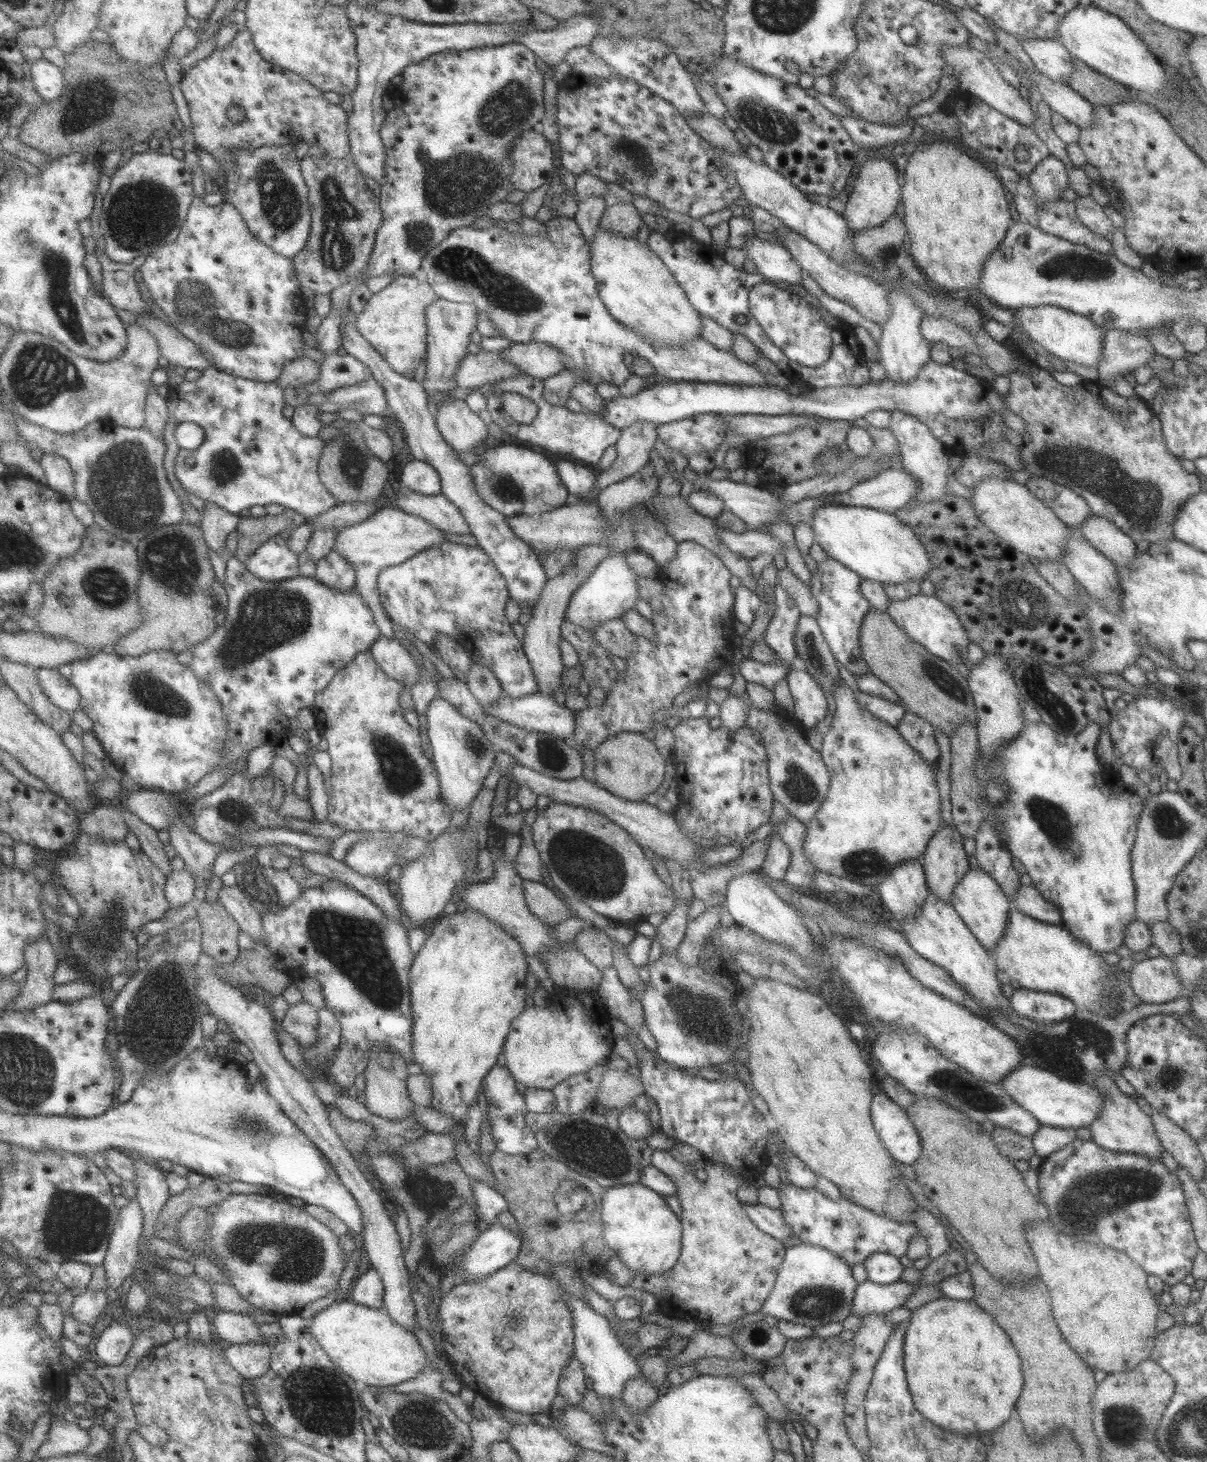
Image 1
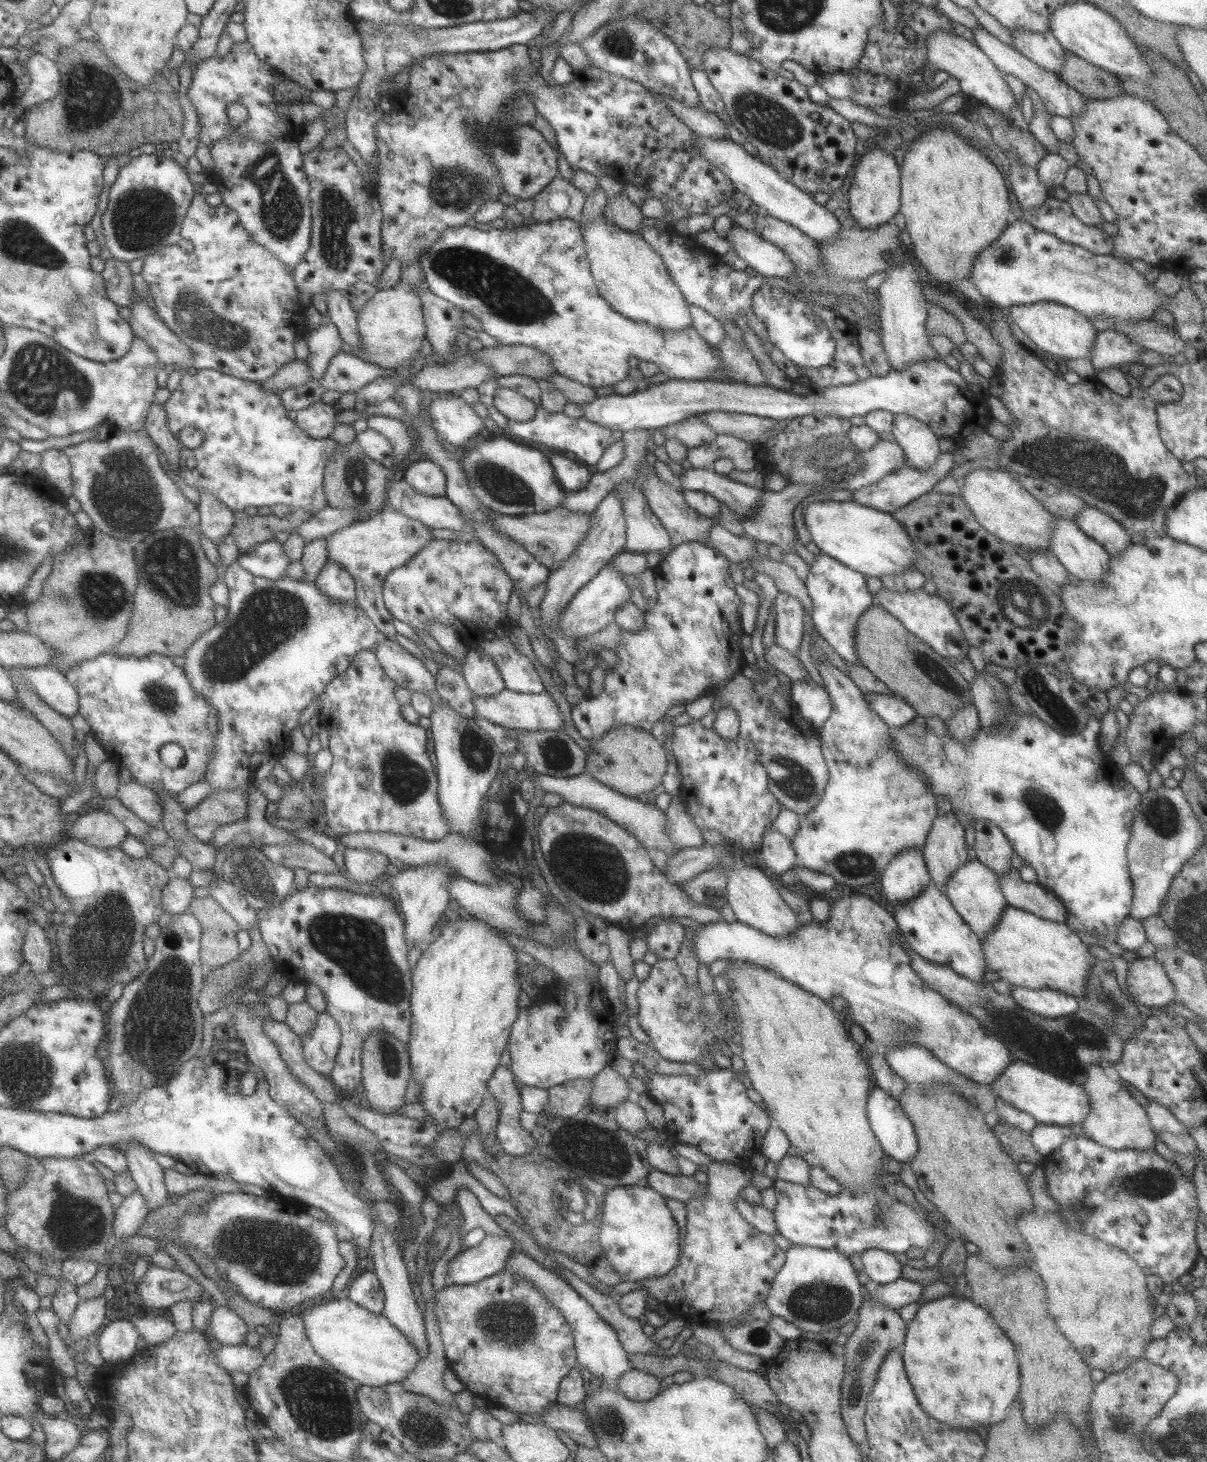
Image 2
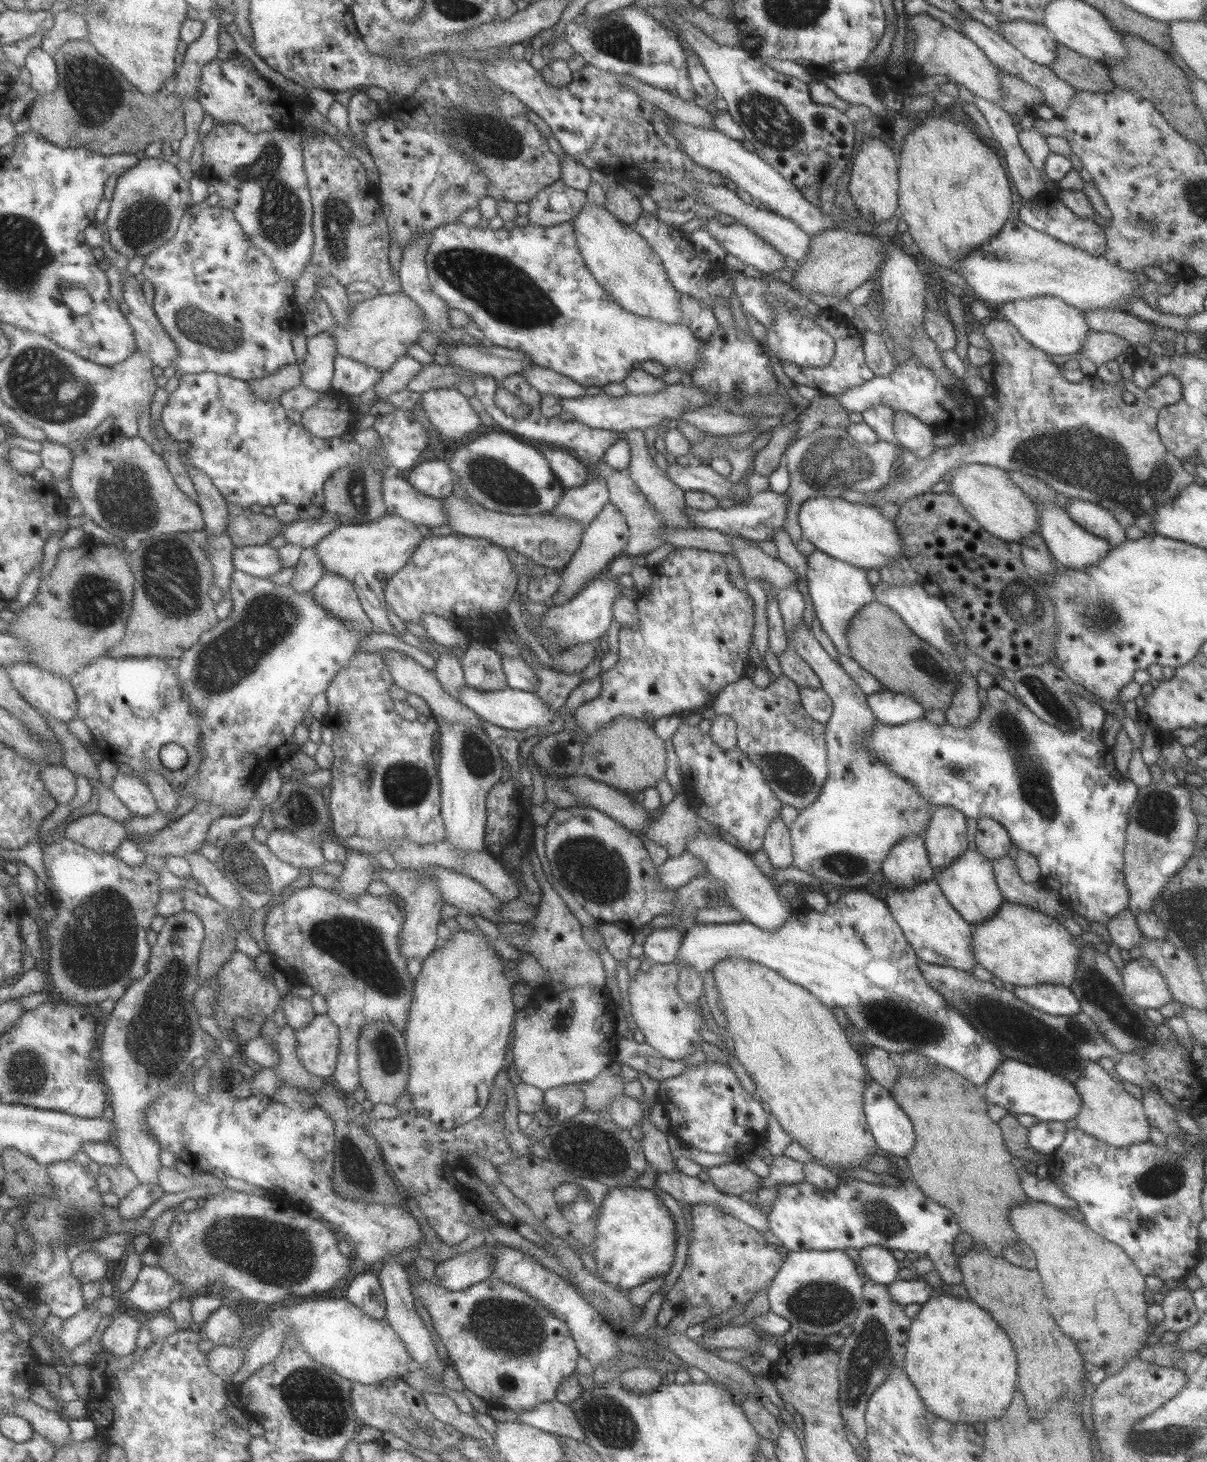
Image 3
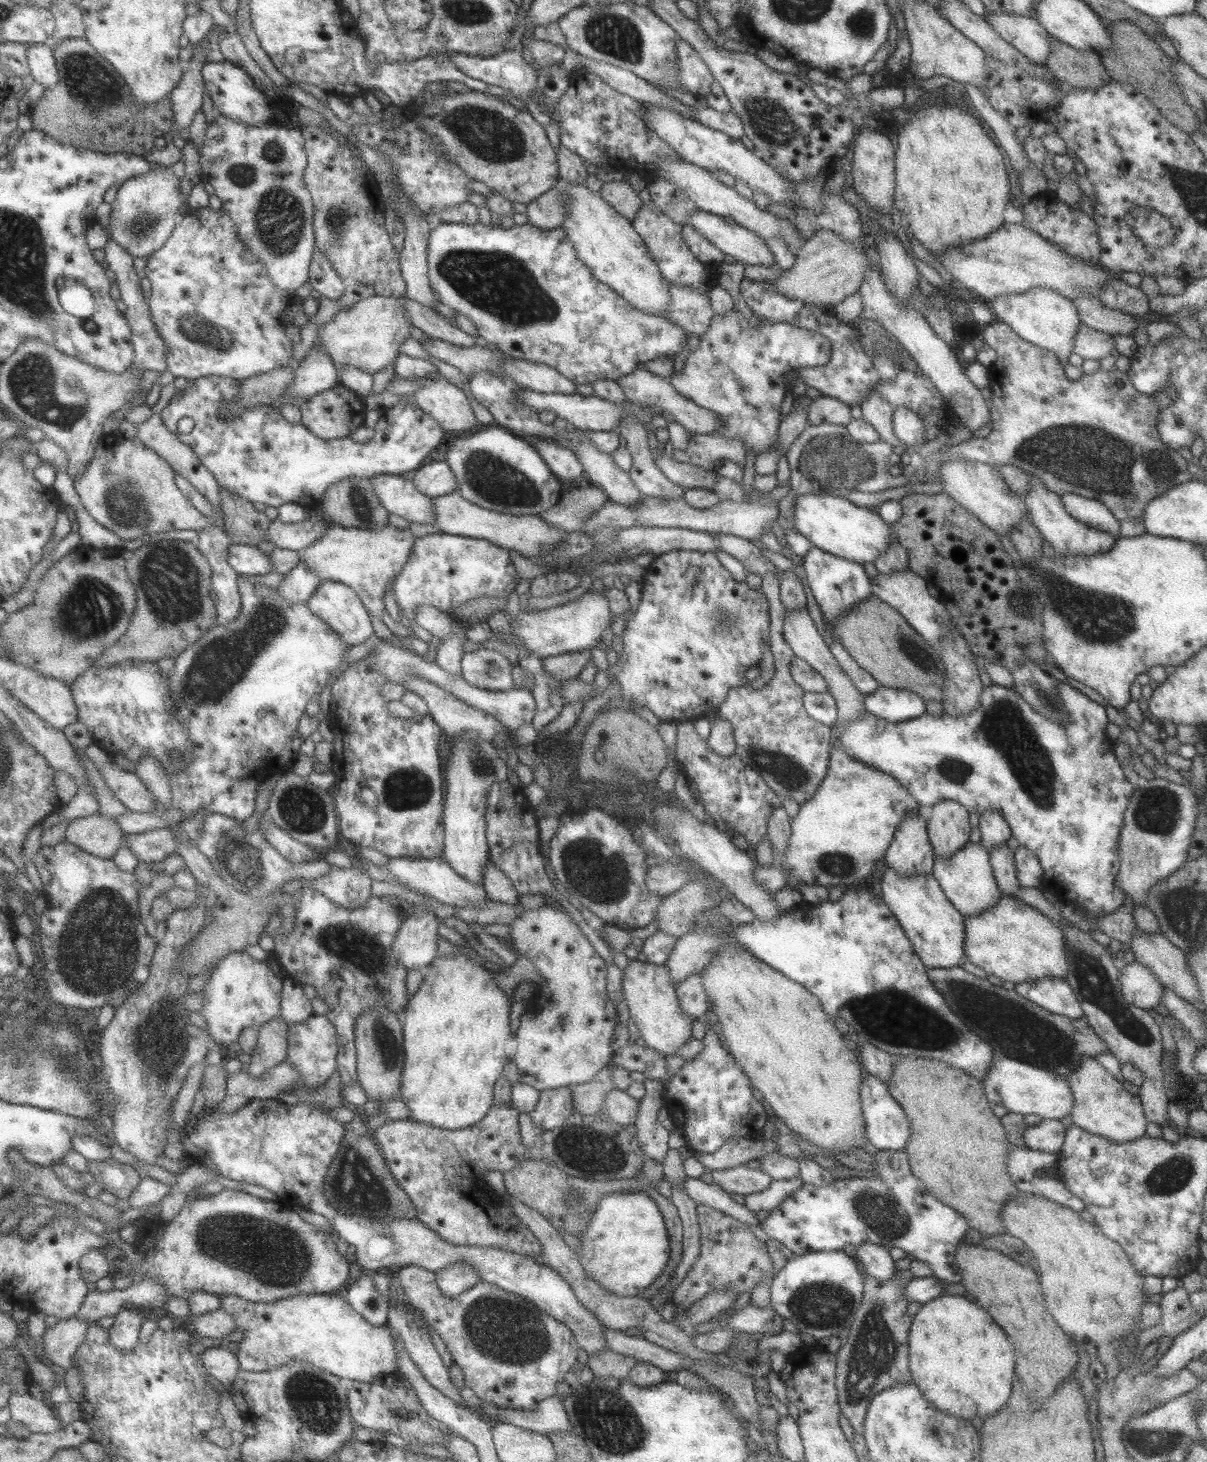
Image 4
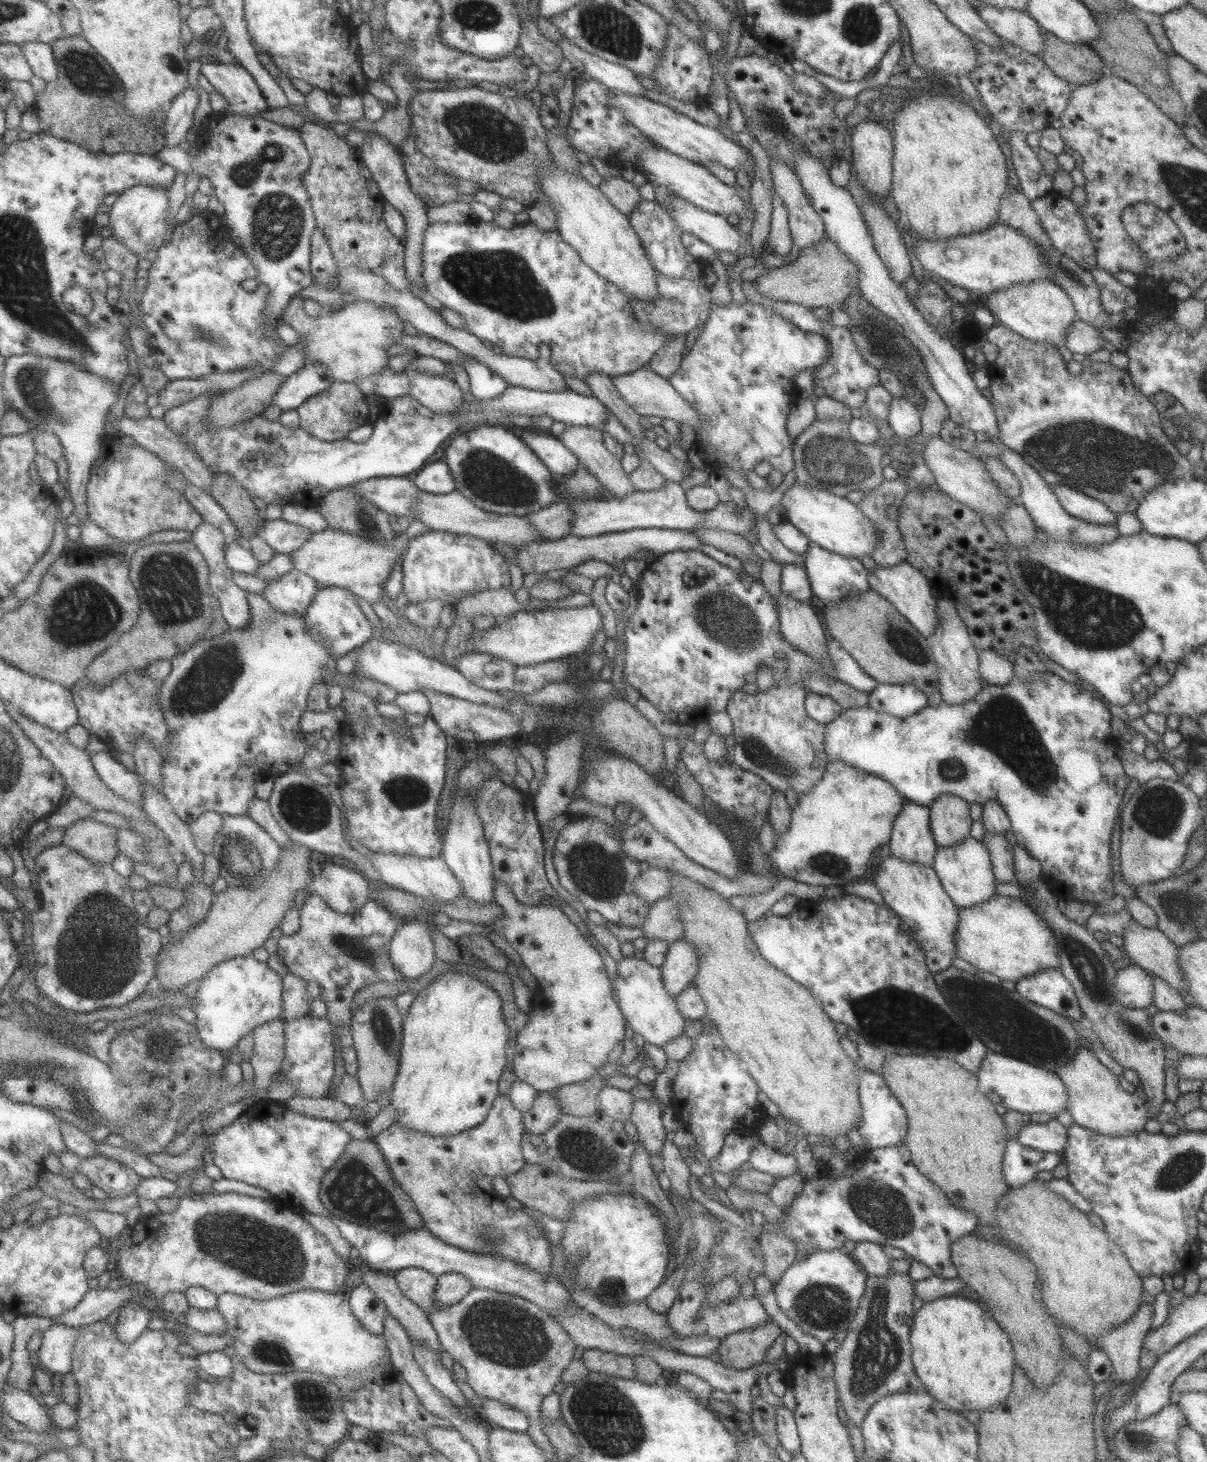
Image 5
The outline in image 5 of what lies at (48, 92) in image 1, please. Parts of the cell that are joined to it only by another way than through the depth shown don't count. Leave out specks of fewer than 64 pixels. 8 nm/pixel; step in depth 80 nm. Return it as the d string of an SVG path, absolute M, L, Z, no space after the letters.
M24 42L21 46L35 76L38 76L47 84L59 79L60 70L53 44Z

